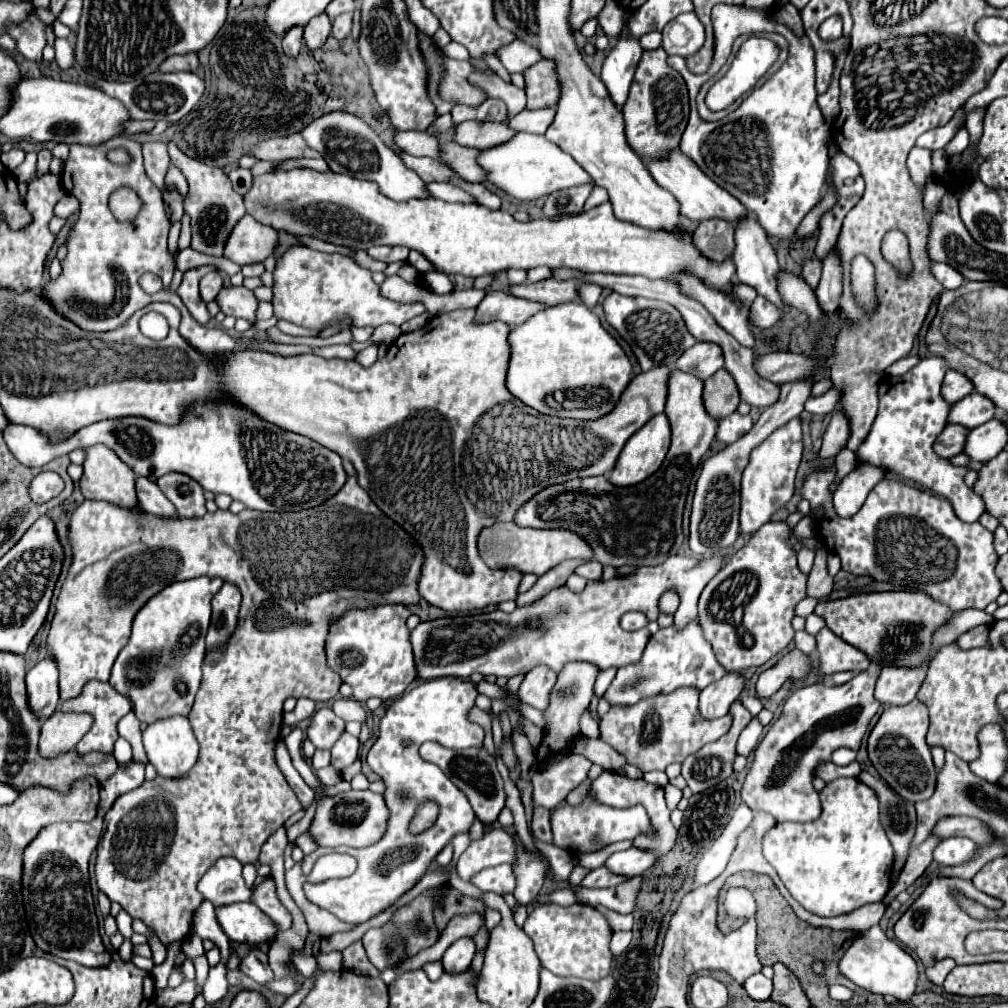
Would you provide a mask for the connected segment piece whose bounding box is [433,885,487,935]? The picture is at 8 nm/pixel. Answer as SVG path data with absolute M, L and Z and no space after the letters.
M439 885L433 889L435 891L435 907L433 907L433 925L439 929L439 935L443 933L443 929L447 927L447 923L455 917L455 915L471 915L471 913L479 913L481 917L485 915L485 903L481 899L473 899L463 895L461 891L449 887L449 885Z

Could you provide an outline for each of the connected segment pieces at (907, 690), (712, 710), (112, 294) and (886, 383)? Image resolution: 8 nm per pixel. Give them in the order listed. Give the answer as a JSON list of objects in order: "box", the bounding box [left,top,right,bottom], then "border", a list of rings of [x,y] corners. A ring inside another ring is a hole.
[{"box":[875,661,927,705],"border":[[[927,661],[919,667],[893,667],[885,665],[881,669],[877,687],[875,687],[875,697],[883,705],[905,705],[911,703],[925,681],[927,671]]]},{"box":[699,673,745,719],"border":[[[725,673],[719,681],[709,683],[699,697],[699,711],[705,719],[717,719],[729,713],[733,701],[739,699],[745,689],[745,677],[741,673]]]},{"box":[39,135,237,359],"border":[[[119,135],[111,141],[107,141],[101,147],[77,147],[71,149],[95,149],[95,181],[91,183],[91,191],[79,191],[79,215],[75,225],[69,229],[67,235],[67,257],[61,261],[61,275],[57,279],[49,279],[41,285],[39,295],[47,299],[53,309],[73,321],[79,329],[85,331],[113,331],[127,323],[127,319],[143,309],[145,305],[153,301],[167,301],[175,305],[181,311],[181,325],[179,333],[181,337],[199,351],[205,359],[219,357],[219,353],[231,353],[237,349],[235,339],[225,333],[223,329],[215,327],[203,327],[185,309],[179,295],[171,291],[157,291],[157,293],[145,293],[139,285],[139,277],[143,273],[155,273],[161,277],[163,285],[169,285],[175,273],[175,259],[167,249],[167,235],[171,221],[165,215],[161,191],[151,183],[151,179],[145,175],[143,169],[143,155],[141,155],[141,143]],[[111,149],[125,149],[131,155],[129,167],[113,167],[113,163],[107,159],[107,153]],[[121,185],[137,187],[141,199],[145,201],[143,211],[137,215],[137,223],[131,227],[125,223],[115,221],[115,217],[109,213],[107,199],[111,191],[115,191]]]},{"box":[855,355,985,523],"border":[[[933,355],[919,361],[903,377],[885,377],[879,385],[879,413],[871,433],[855,453],[859,461],[881,467],[885,473],[899,473],[913,479],[933,493],[951,501],[957,517],[965,523],[975,523],[985,513],[985,501],[965,485],[965,467],[953,467],[947,459],[933,453],[933,441],[945,429],[951,405],[941,397],[941,383],[947,363]]]}]

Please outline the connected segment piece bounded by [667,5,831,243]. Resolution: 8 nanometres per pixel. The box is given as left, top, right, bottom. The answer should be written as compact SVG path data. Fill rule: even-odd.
M715 5L713 13L711 13L711 21L713 21L713 33L715 33L715 53L713 53L713 61L707 69L707 73L703 75L693 75L685 69L685 59L683 57L667 57L667 63L673 65L675 71L681 73L681 77L687 83L689 89L689 99L691 99L691 115L689 115L689 123L687 129L683 133L681 139L681 151L711 179L715 181L719 187L723 187L725 191L729 191L735 199L739 199L749 211L753 211L757 215L759 225L767 231L769 237L777 237L777 239L789 239L789 241L799 241L795 231L799 227L799 223L803 221L803 217L821 201L823 197L823 189L825 189L825 171L829 161L827 159L827 151L825 145L829 141L831 135L831 125L823 119L821 109L817 105L817 91L815 91L815 65L813 65L813 47L809 45L809 39L797 39L793 35L791 29L787 29L785 25L777 25L771 21L771 11L755 11L755 9L745 9L745 7L735 7L735 5ZM759 31L775 31L781 33L787 43L789 43L789 57L783 63L783 67L773 73L761 87L753 89L753 93L749 93L741 105L735 109L735 117L723 117L719 121L703 121L697 113L695 107L695 95L699 91L699 87L711 79L711 73L719 71L723 67L723 63L727 61L733 41L743 35L743 33L759 33Z

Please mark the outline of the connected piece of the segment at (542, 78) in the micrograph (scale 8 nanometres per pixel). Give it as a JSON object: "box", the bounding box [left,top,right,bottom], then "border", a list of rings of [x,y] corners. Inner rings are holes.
{"box":[525,59,561,109],"border":[[[543,59],[525,71],[527,79],[527,109],[555,107],[561,97],[557,65],[555,61]]]}

